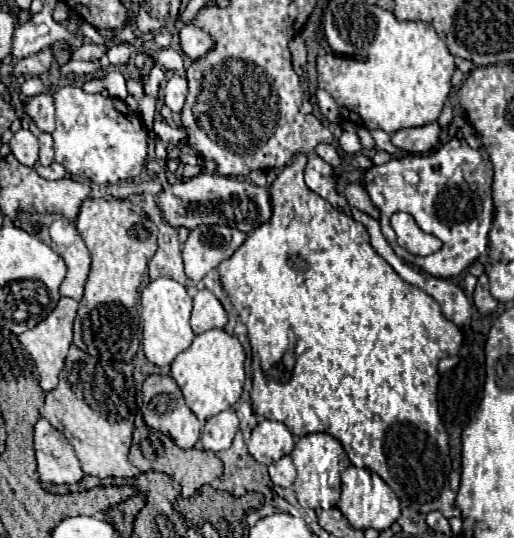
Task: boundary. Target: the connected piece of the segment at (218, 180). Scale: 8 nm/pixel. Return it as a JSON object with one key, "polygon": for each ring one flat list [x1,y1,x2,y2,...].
{"polygon":[[201,173,181,183,173,183,155,195,163,219,179,229,195,229,199,225,227,225,239,231,253,231,271,217,271,199,267,187,257,187,251,181,239,181,217,173]]}

